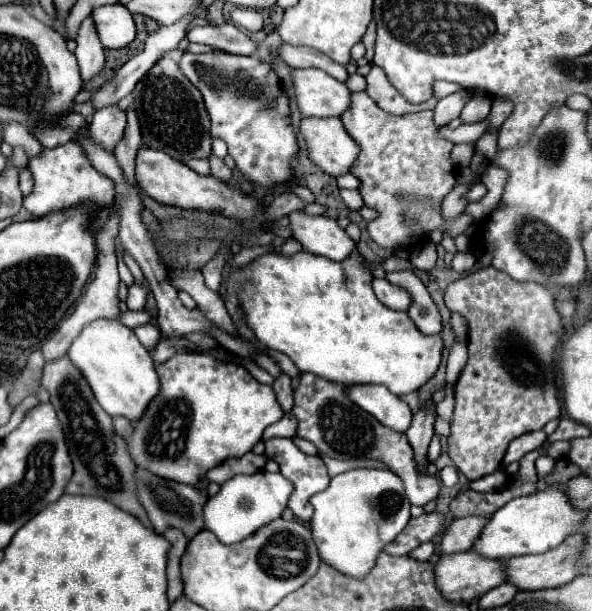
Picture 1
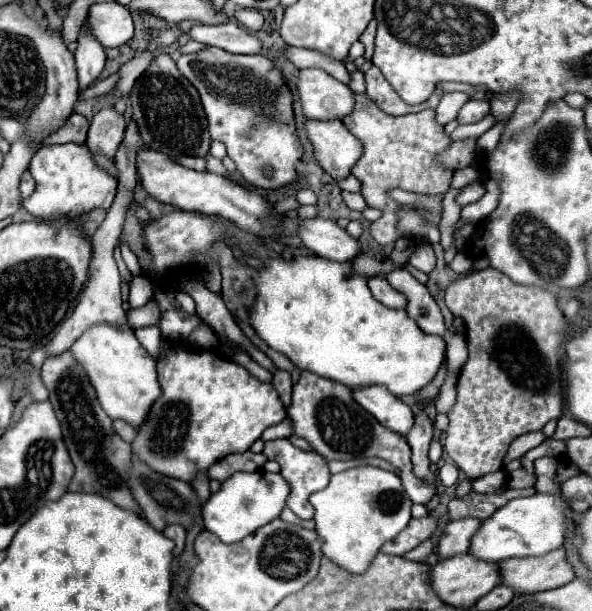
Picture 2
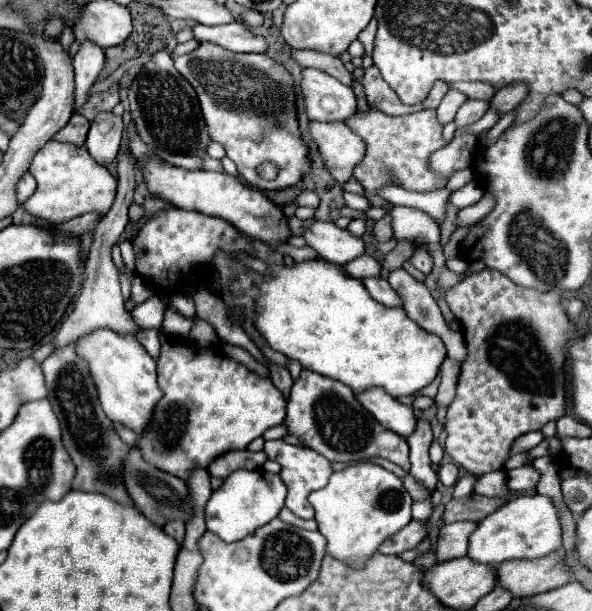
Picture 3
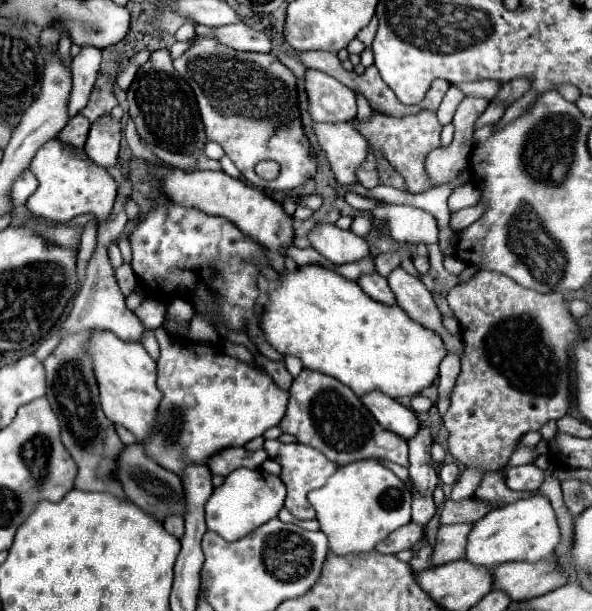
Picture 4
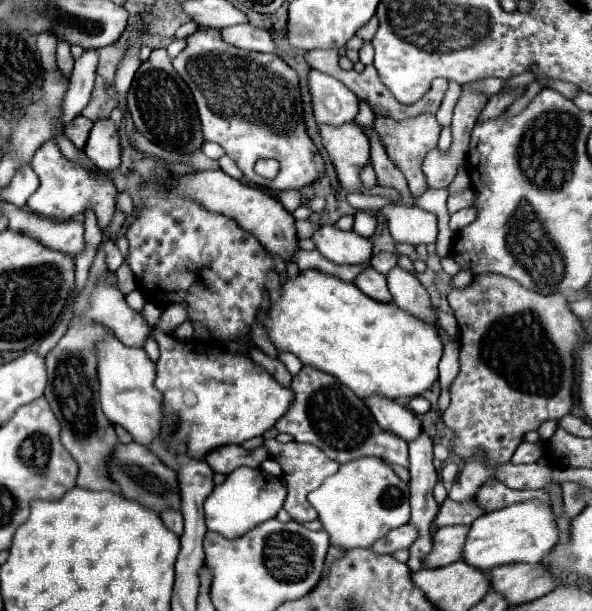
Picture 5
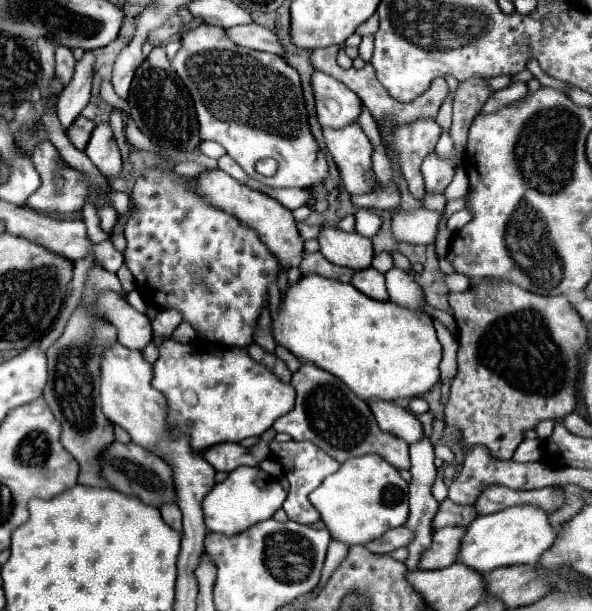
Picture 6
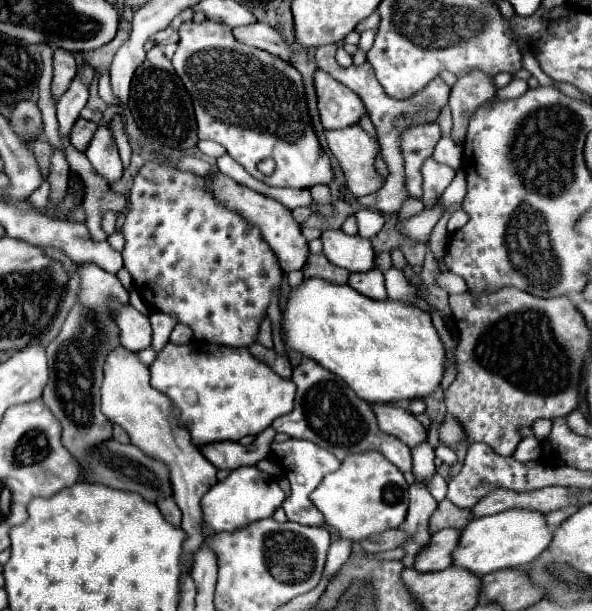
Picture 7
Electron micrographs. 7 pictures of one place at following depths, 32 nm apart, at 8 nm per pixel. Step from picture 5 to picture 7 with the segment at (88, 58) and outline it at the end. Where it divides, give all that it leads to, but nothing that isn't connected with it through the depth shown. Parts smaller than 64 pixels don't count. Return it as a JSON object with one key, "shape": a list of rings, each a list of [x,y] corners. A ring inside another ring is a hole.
{"shape":[[[76,76],[70,84],[70,88],[64,92],[64,96],[58,100],[56,110],[58,110],[58,132],[64,140],[70,140],[70,130],[76,124],[80,110],[84,108],[88,100],[88,86],[80,82]]]}

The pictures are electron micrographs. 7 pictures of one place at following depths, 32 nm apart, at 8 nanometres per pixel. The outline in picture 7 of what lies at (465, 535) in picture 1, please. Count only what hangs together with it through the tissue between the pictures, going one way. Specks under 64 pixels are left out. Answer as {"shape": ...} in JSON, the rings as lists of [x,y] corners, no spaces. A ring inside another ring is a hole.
{"shape":[[[448,528],[432,534],[430,544],[426,544],[414,562],[414,570],[418,572],[440,572],[452,564],[452,550],[456,548],[460,538],[460,530]]]}

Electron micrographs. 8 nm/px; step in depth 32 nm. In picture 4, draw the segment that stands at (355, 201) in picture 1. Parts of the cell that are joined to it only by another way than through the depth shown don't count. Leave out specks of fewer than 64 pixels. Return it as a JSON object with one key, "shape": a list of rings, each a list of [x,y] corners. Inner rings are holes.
{"shape":[[[348,192],[348,194],[346,194],[346,202],[348,202],[352,208],[360,210],[360,212],[370,212],[372,208],[376,208],[376,206],[384,204],[384,202],[382,202],[382,200],[378,200],[378,198],[360,196],[360,194],[356,194],[356,192]]]}

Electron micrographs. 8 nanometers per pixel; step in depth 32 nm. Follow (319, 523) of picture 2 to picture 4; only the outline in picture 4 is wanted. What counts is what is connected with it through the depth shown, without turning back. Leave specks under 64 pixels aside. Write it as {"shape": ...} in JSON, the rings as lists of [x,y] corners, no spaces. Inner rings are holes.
{"shape":[[[374,458],[340,466],[328,482],[308,494],[316,510],[320,530],[328,536],[330,550],[338,556],[370,552],[390,532],[410,522],[410,490],[390,468]]]}

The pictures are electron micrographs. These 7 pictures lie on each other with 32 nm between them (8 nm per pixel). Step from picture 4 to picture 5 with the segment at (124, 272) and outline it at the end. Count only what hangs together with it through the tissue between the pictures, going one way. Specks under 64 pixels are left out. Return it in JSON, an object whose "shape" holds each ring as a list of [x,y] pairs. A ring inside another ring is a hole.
{"shape":[[[122,264],[122,266],[116,270],[116,278],[118,278],[118,284],[120,284],[120,292],[122,292],[122,294],[130,294],[132,290],[138,288],[136,278],[134,278],[132,270],[128,268],[128,264]]]}

